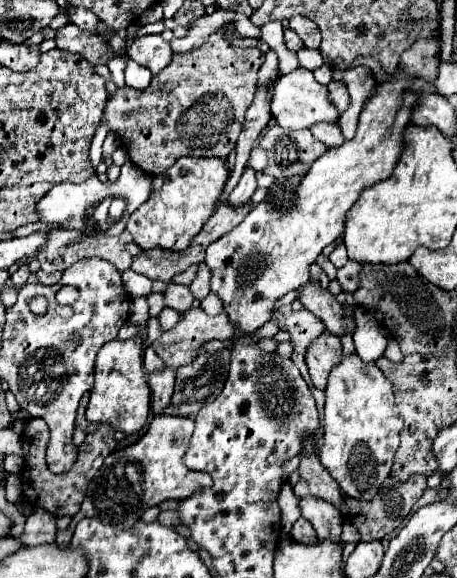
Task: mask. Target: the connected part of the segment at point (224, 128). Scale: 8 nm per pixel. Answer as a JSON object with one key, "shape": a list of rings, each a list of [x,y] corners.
{"shape":[[[233,23],[221,25],[199,49],[173,55],[171,63],[157,75],[147,89],[137,91],[133,87],[121,87],[109,95],[103,111],[103,121],[121,139],[129,159],[149,175],[159,175],[171,167],[179,157],[221,157],[225,159],[243,127],[245,111],[249,109],[257,91],[257,71],[265,61],[265,53],[259,49],[241,49],[231,45]]]}

